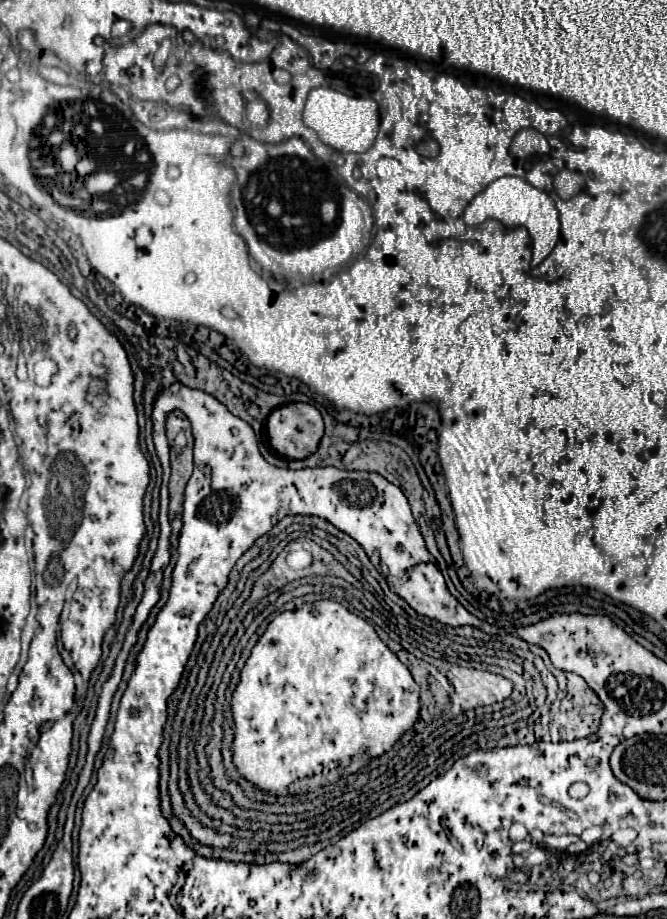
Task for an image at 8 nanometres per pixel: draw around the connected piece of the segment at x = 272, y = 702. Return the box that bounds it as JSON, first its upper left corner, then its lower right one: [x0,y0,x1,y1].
[232,599,420,795]

